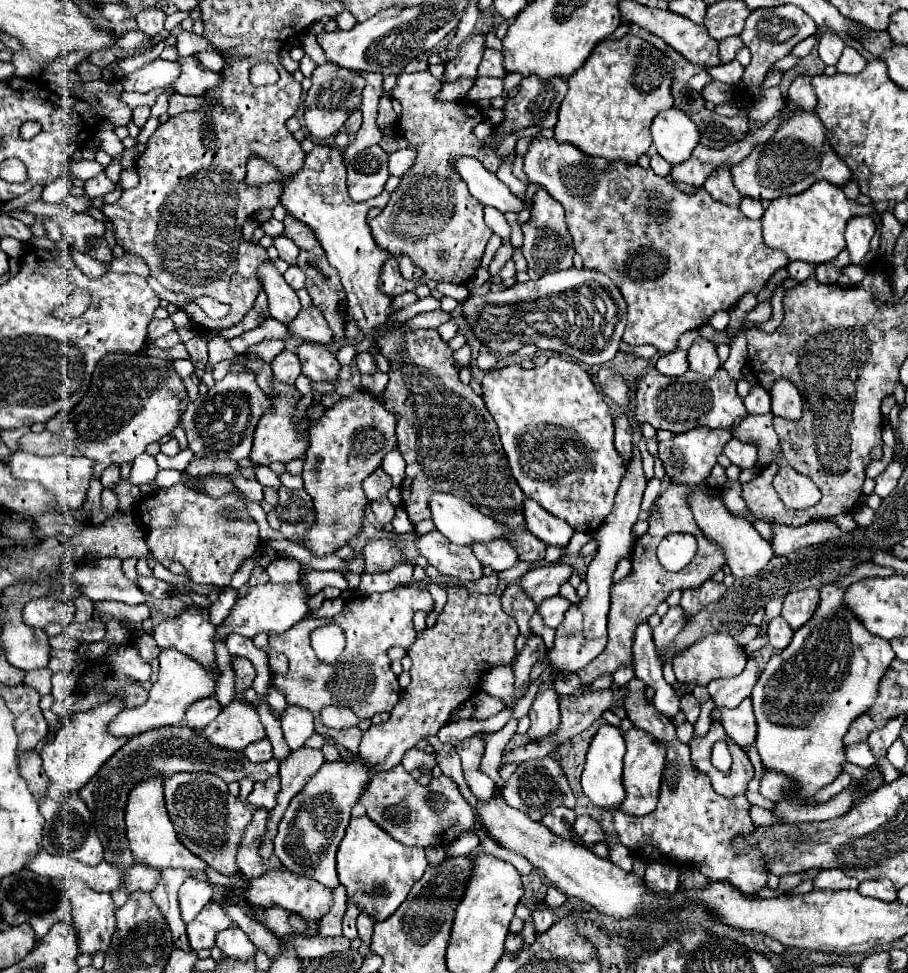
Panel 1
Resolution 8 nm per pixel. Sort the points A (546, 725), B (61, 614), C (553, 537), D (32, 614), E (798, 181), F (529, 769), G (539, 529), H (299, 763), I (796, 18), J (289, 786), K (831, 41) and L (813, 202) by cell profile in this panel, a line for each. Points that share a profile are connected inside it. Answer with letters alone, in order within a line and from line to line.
A
B D
C G
E
F
H J
I
K
L

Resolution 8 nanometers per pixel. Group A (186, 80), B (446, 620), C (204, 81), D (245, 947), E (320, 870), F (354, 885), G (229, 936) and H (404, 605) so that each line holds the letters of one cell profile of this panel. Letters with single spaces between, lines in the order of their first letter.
A C
B
D G
E
F
H

